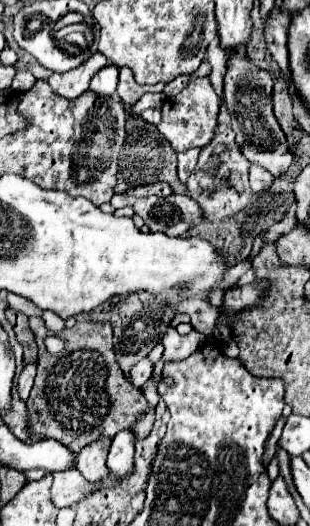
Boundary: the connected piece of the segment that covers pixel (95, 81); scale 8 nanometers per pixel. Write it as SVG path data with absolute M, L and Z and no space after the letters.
M109 64L103 70L99 70L93 78L91 78L91 90L103 96L109 96L115 92L117 88L117 76L119 76L119 68Z

